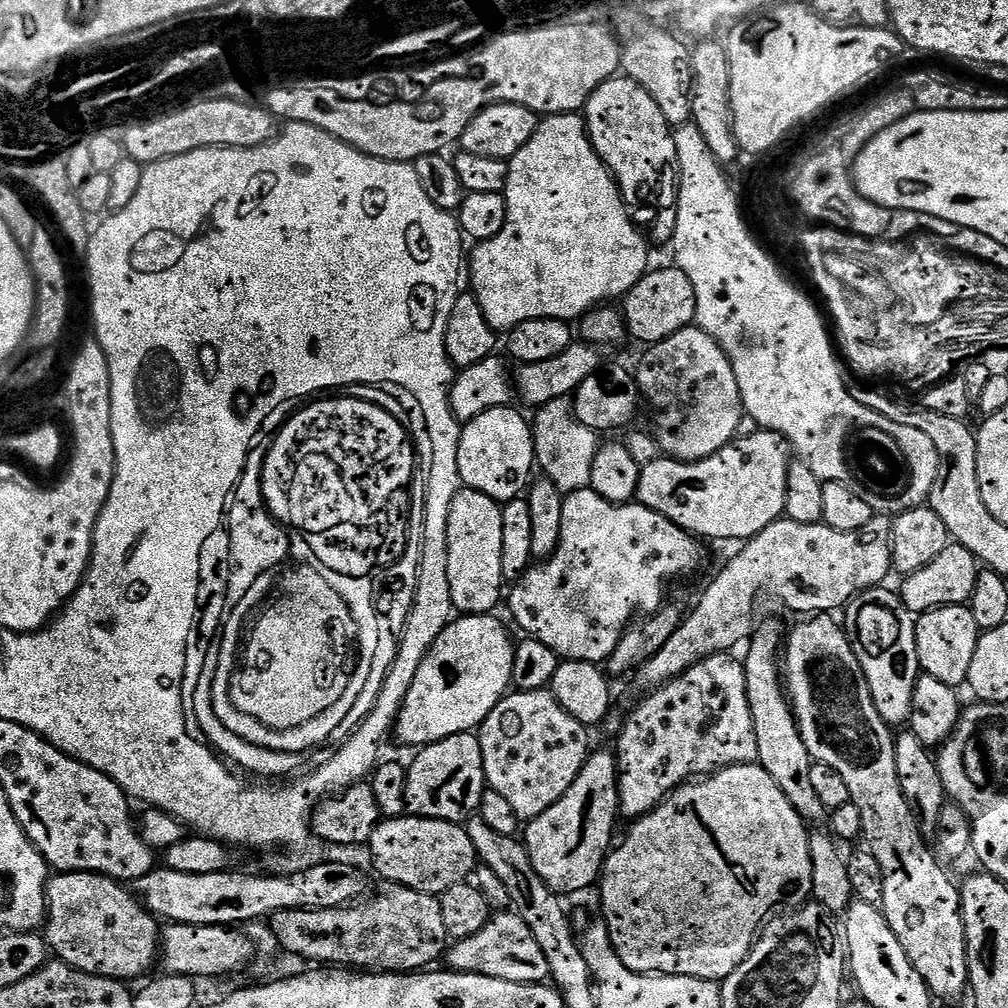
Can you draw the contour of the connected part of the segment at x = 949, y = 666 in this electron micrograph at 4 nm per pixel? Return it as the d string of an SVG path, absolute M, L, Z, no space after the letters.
M952 604L948 608L935 608L923 613L916 621L916 649L921 673L959 689L970 674L970 661L974 658L974 646L978 646L980 633L971 607L963 604Z

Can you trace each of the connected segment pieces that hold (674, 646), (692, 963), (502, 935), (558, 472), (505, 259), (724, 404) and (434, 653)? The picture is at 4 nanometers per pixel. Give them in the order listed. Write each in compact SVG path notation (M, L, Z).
M873 515L862 530L834 530L829 524L807 524L806 522L794 522L787 518L775 520L766 530L762 530L757 536L752 537L743 545L744 548L712 581L708 589L700 596L696 609L683 617L681 624L674 634L670 635L666 644L649 660L645 661L634 672L636 684L644 690L655 690L664 687L670 680L683 676L686 670L690 670L698 662L702 662L711 656L731 653L745 643L752 635L756 616L756 603L763 596L773 596L784 608L792 612L804 612L800 614L832 614L843 609L849 600L854 599L859 592L865 592L867 588L878 588L885 583L888 575L893 575L892 566L892 520L887 515Z
M759 763L735 764L720 772L714 772L707 778L681 784L661 804L656 805L653 812L647 812L631 827L632 829L625 834L624 841L621 844L619 841L609 851L600 874L598 889L600 888L600 908L604 911L602 919L608 924L610 942L618 958L622 958L622 966L626 966L632 972L658 976L689 976L723 982L730 974L734 974L734 970L738 970L738 966L742 966L756 942L762 925L777 911L775 908L779 904L785 904L785 909L792 910L803 905L812 895L809 829L804 829L807 828L805 820L790 806L782 790L778 790L774 778L770 778L770 774L766 774L766 770L760 767Z
M500 910L489 919L488 925L470 938L455 941L447 949L447 967L458 972L478 972L481 976L502 978L506 982L538 984L549 979L548 964L542 947L530 927L512 910Z
M567 399L555 400L554 402L546 402L541 408L535 409L532 425L532 445L536 451L536 464L540 468L543 475L550 482L554 482L554 486L561 494L569 492L577 492L590 485L590 470L594 466L594 458L596 451L602 443L601 437L594 430L590 430L590 426L582 426L582 422L578 422L578 418L572 412L571 403Z
M560 112L557 116L544 116L537 123L530 142L526 142L526 146L522 146L522 150L518 150L518 154L514 154L511 160L507 161L507 166L508 181L503 190L504 201L508 207L506 226L502 226L502 234L498 234L489 240L479 241L473 247L476 248L473 252L471 249L470 259L466 264L467 275L472 275L470 291L476 297L478 306L482 308L482 314L486 316L486 322L492 328L495 328L497 333L507 334L522 322L533 320L534 318L554 318L565 322L579 321L585 312L590 312L597 306L607 305L609 302L619 301L642 279L645 272L649 271L649 241L646 236L646 241L644 241L643 234L632 225L632 220L628 217L628 208L624 205L627 203L625 197L620 195L620 186L616 183L616 177L600 161L594 146L588 141L588 126L584 123L583 115L575 112Z
M699 326L683 328L678 330L678 334L670 334L670 338L651 345L645 352L648 353L641 358L640 365L634 368L634 379L643 403L646 408L648 404L652 411L650 435L665 457L685 462L704 460L736 439L741 431L740 423L746 420L738 378L734 378L734 366L730 366L730 358L722 346L710 338L710 334L706 334Z
M492 614L482 616L461 615L459 618L453 619L451 624L446 626L446 630L442 630L442 634L438 634L438 638L434 642L434 646L430 646L430 650L426 654L426 658L422 658L422 666L418 666L418 674L414 674L414 682L410 682L410 690L406 694L406 698L402 702L402 710L396 719L396 727L394 729L395 739L400 739L404 744L416 744L415 746L423 746L425 744L433 744L442 738L450 738L454 734L462 734L463 732L471 732L479 729L484 720L490 714L490 710L494 710L494 706L498 706L498 702L503 700L509 689L512 688L512 671L514 670L514 640L508 637L508 632L504 629L504 624Z

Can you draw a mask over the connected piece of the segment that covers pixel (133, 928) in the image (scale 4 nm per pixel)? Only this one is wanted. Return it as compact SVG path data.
M60 872L48 881L46 893L46 939L48 947L61 961L89 972L92 976L109 976L112 980L133 982L139 976L147 977L158 960L161 929L153 916L131 891L119 880L99 876L97 872Z

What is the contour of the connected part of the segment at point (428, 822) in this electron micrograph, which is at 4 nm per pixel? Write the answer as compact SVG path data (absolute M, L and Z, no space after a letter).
M405 814L397 820L381 819L372 835L371 848L372 864L382 879L389 880L389 885L418 890L434 897L439 897L440 893L450 890L450 886L465 883L478 867L474 844L470 842L467 827L421 816Z

